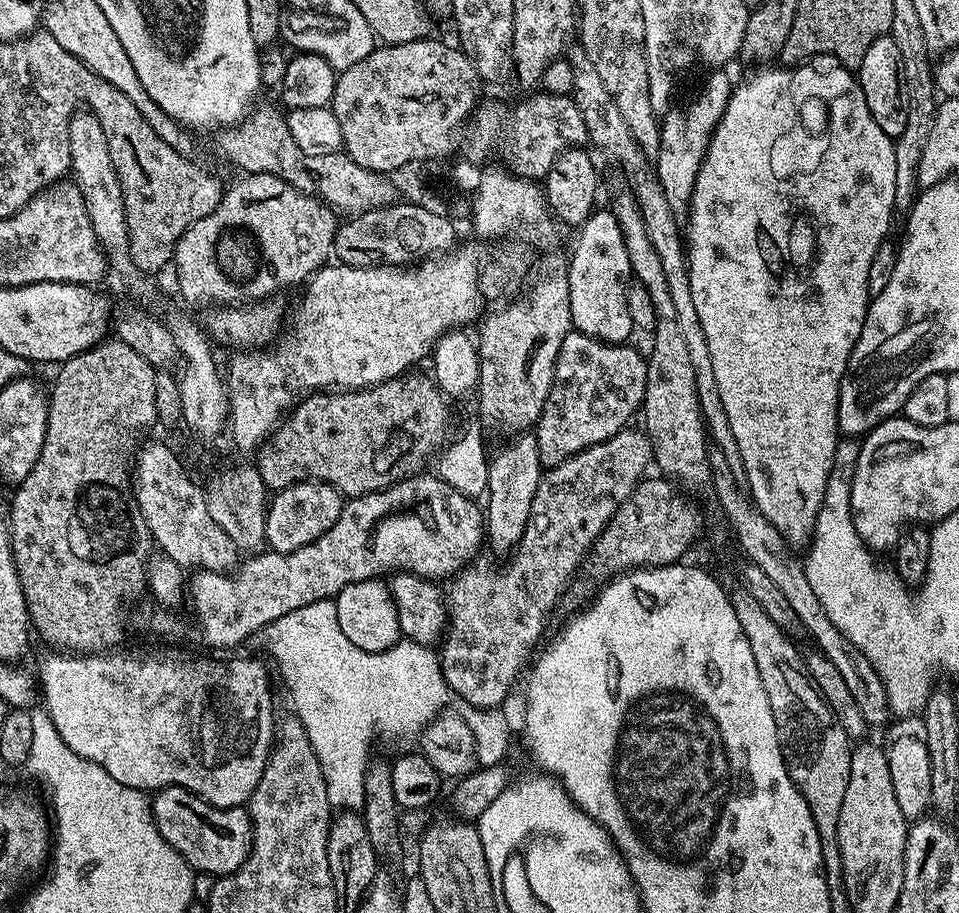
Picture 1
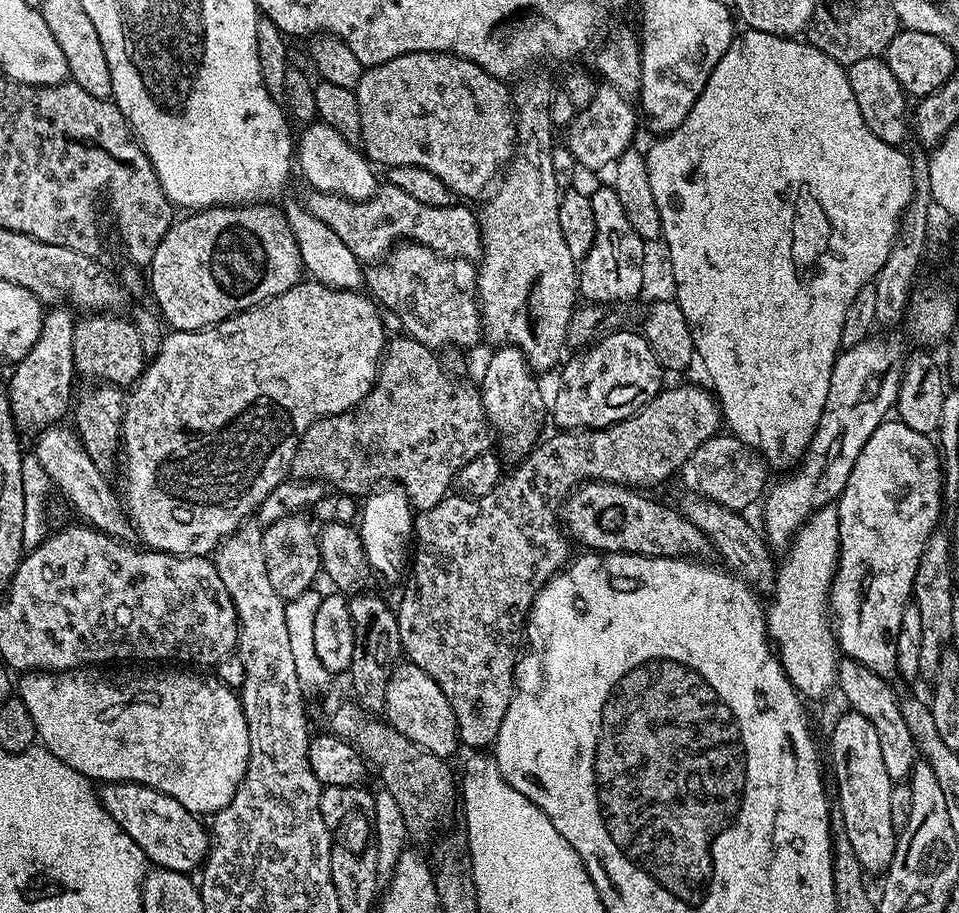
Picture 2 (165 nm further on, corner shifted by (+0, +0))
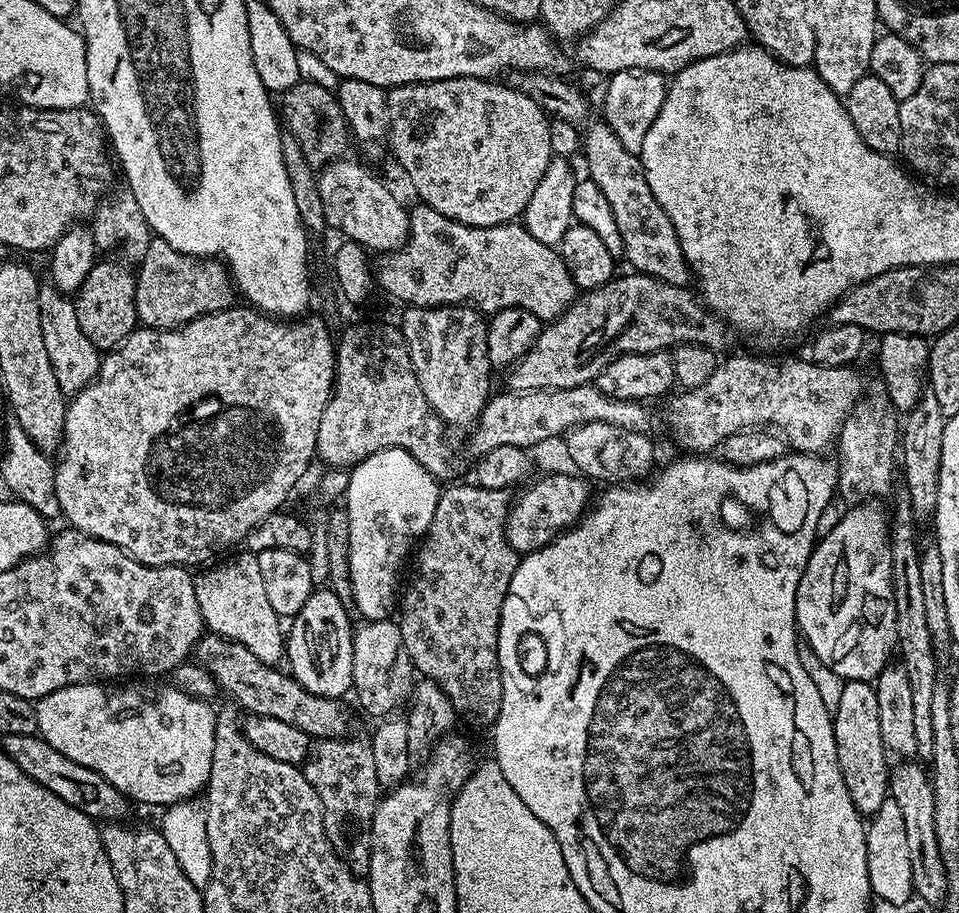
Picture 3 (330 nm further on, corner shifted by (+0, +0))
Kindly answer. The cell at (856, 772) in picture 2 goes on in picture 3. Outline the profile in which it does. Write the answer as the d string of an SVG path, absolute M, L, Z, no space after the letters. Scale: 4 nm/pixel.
M850 680L845 683L842 698L838 701L832 717L832 729L838 750L838 766L842 770L842 782L846 782L850 802L854 802L861 817L871 818L878 806L890 799L890 763L888 764L889 757L886 755L881 729L878 727L876 690L869 681Z

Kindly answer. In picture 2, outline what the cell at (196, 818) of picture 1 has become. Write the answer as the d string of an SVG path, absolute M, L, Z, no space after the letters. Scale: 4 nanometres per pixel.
M117 780L105 783L99 789L98 795L102 806L110 814L110 818L114 818L114 822L118 822L118 826L122 826L122 830L126 830L126 834L130 834L130 838L134 838L134 842L138 842L140 849L155 867L192 874L195 873L195 868L197 871L208 859L209 829L206 827L205 821L203 824L200 821L203 819L197 813L186 810L186 806L182 806L182 802L162 794L157 788L136 784L133 780Z

